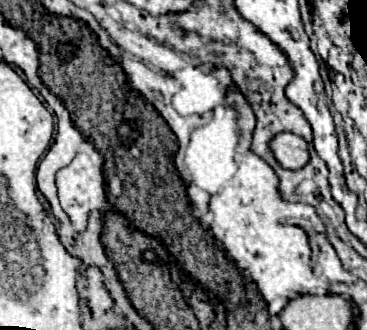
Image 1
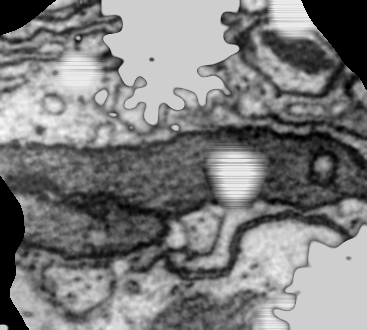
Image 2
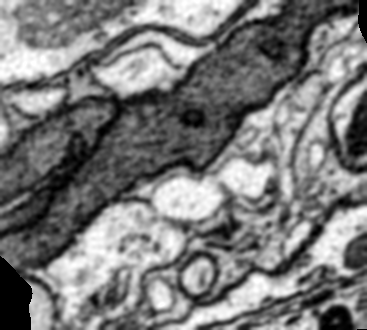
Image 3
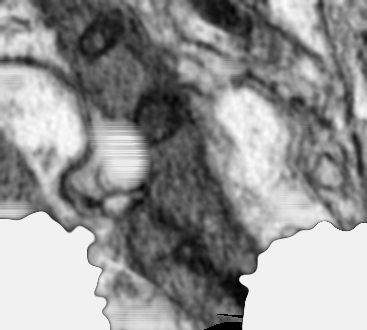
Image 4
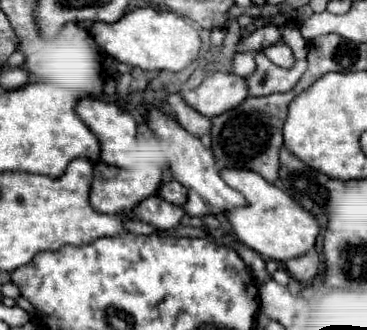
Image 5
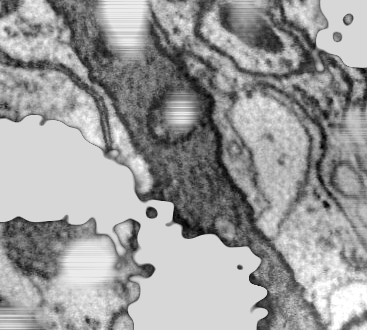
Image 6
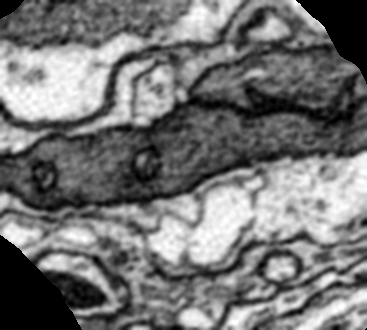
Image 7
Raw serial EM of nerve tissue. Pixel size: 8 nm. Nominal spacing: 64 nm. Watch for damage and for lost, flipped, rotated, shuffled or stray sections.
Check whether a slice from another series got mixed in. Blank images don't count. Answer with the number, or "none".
5

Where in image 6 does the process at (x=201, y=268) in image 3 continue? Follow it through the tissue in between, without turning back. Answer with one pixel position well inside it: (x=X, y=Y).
(x=349, y=182)

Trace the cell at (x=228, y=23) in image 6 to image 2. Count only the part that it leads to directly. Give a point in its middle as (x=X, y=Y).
(x=301, y=62)

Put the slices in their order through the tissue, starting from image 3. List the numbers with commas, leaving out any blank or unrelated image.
3, 1, 7, 2, 4, 6

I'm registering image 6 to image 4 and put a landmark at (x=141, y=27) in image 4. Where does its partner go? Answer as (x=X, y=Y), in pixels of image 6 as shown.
(x=154, y=32)

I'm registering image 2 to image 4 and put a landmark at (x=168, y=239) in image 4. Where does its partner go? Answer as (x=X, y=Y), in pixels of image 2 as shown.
(x=117, y=210)

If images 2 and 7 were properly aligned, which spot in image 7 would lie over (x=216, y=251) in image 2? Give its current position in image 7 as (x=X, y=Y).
(x=136, y=85)

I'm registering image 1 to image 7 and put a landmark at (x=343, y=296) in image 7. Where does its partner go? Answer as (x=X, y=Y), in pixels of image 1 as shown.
(x=362, y=181)

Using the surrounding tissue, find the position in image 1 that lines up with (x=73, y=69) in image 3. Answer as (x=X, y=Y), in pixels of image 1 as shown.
(x=66, y=257)

